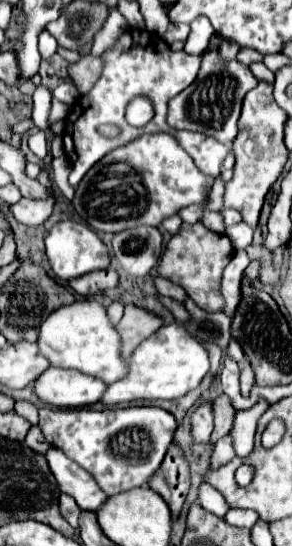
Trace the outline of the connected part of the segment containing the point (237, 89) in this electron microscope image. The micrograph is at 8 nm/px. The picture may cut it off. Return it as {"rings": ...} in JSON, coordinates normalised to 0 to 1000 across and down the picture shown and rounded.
{"rings":[[[719,90],[692,104],[692,123],[685,123],[685,134],[664,145],[664,152],[582,185],[575,225],[596,236],[678,240],[678,244],[719,247],[747,258],[795,262],[795,255],[815,244],[808,225],[822,214],[829,181],[877,156],[884,156],[884,145],[863,137],[849,119],[836,119],[808,108],[774,112],[753,104],[753,97],[740,90]]]}

